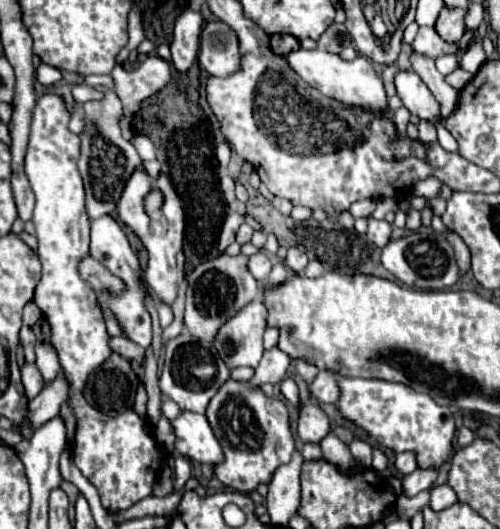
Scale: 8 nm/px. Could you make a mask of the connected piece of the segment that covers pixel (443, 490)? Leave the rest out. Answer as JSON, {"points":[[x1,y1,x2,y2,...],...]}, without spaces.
{"points":[[448,485,432,487,432,491,430,491,430,507,432,507,432,511,442,511,446,507,452,507,456,501,458,501,456,493]]}

